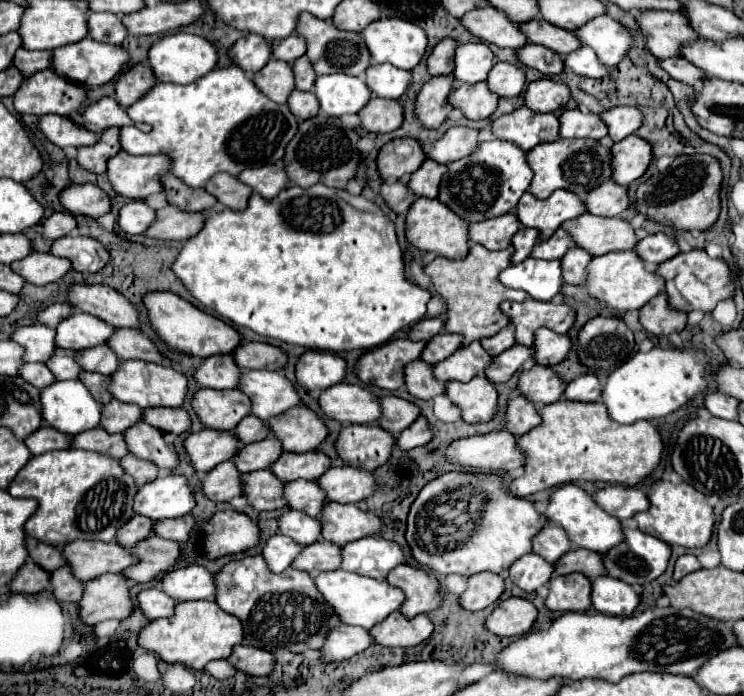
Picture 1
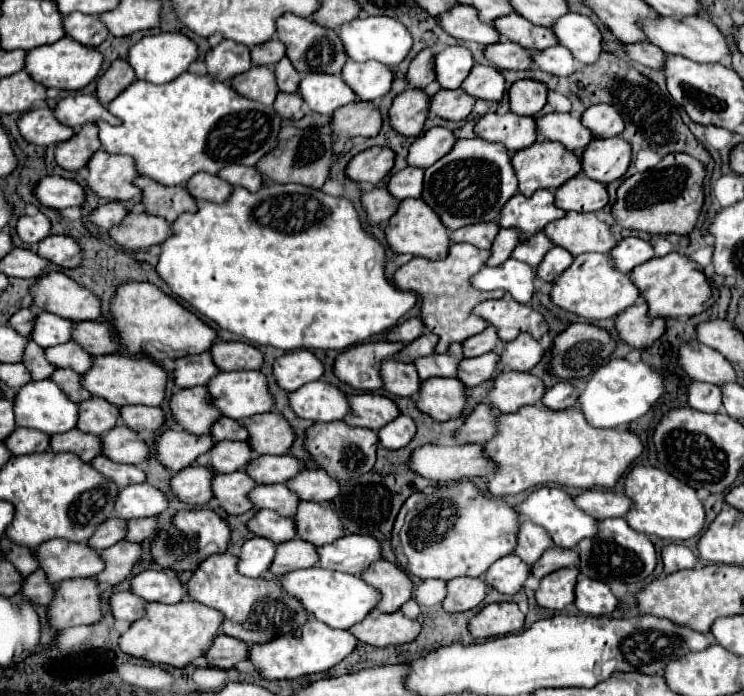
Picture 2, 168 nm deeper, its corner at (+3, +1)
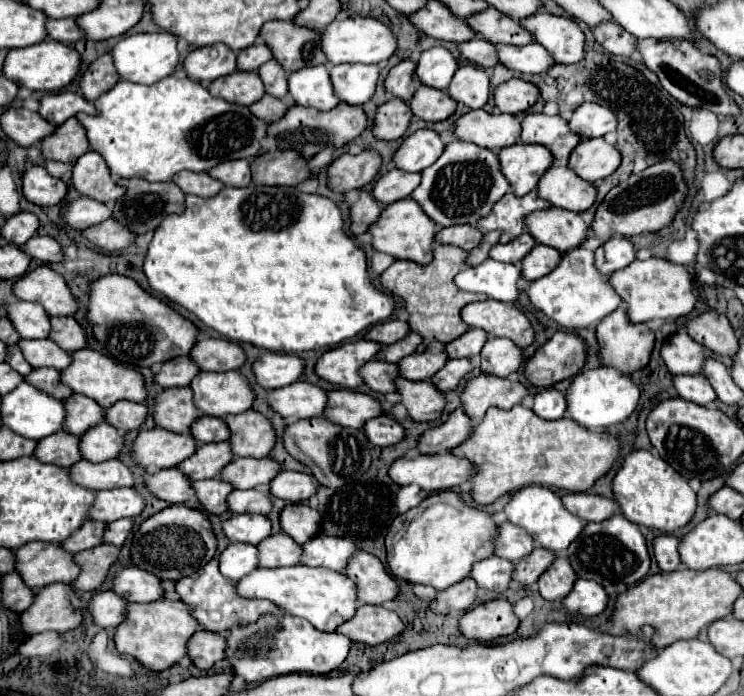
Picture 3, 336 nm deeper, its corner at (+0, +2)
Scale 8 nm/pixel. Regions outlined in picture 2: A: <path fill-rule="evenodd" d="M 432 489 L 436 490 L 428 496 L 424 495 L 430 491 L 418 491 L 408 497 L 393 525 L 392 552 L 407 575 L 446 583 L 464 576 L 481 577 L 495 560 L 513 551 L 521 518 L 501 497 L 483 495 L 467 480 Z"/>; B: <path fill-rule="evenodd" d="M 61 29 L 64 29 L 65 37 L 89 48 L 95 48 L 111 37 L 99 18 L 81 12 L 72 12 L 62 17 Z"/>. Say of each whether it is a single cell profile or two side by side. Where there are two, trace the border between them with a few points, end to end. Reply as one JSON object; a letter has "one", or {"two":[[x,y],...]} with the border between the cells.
{"A":"one","B":"one"}

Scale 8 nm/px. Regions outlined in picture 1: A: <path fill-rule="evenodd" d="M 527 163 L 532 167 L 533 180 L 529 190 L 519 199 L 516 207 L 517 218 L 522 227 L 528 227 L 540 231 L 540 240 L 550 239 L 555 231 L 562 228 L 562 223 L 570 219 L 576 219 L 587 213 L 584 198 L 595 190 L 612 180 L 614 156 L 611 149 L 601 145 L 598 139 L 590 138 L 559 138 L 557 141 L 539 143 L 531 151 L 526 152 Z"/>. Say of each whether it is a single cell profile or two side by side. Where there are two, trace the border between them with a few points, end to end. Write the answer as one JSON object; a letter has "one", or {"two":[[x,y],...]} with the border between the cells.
{"A":{"two":[[528,191],[539,198],[545,198],[558,189],[570,190],[583,200]]}}

